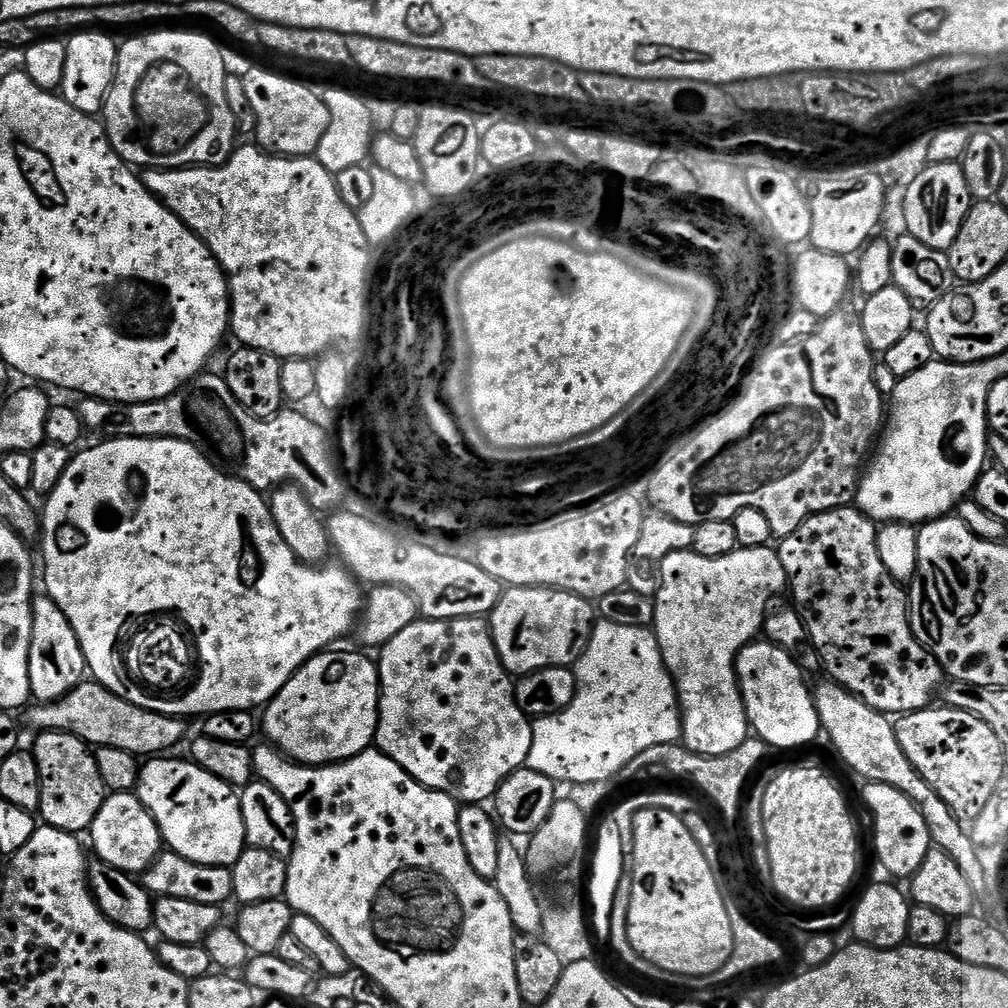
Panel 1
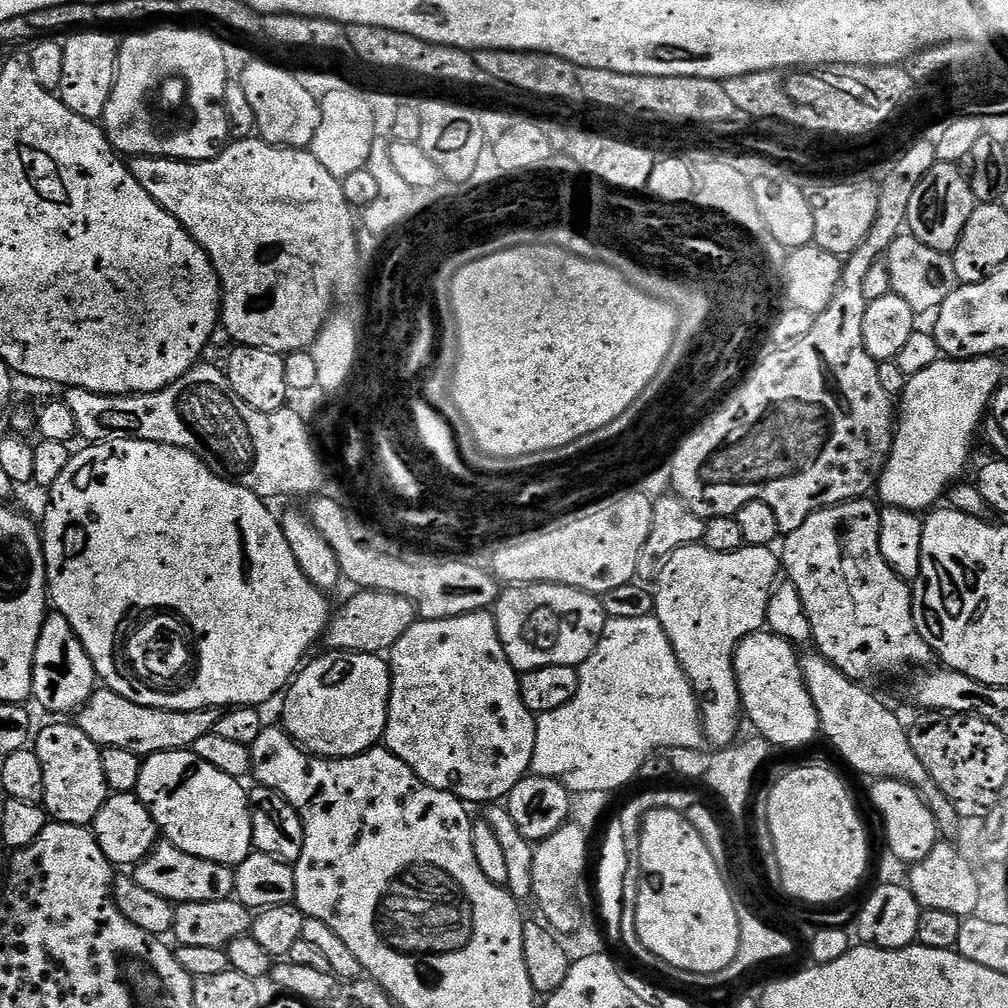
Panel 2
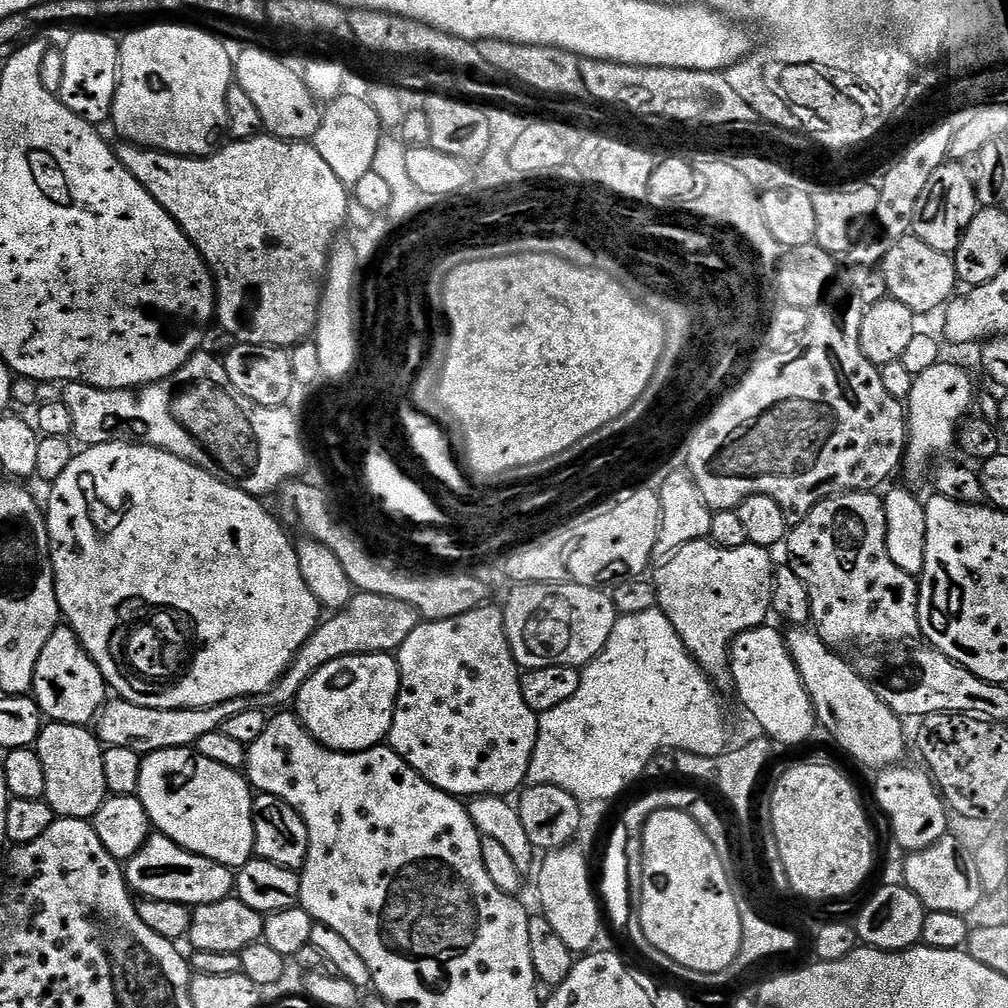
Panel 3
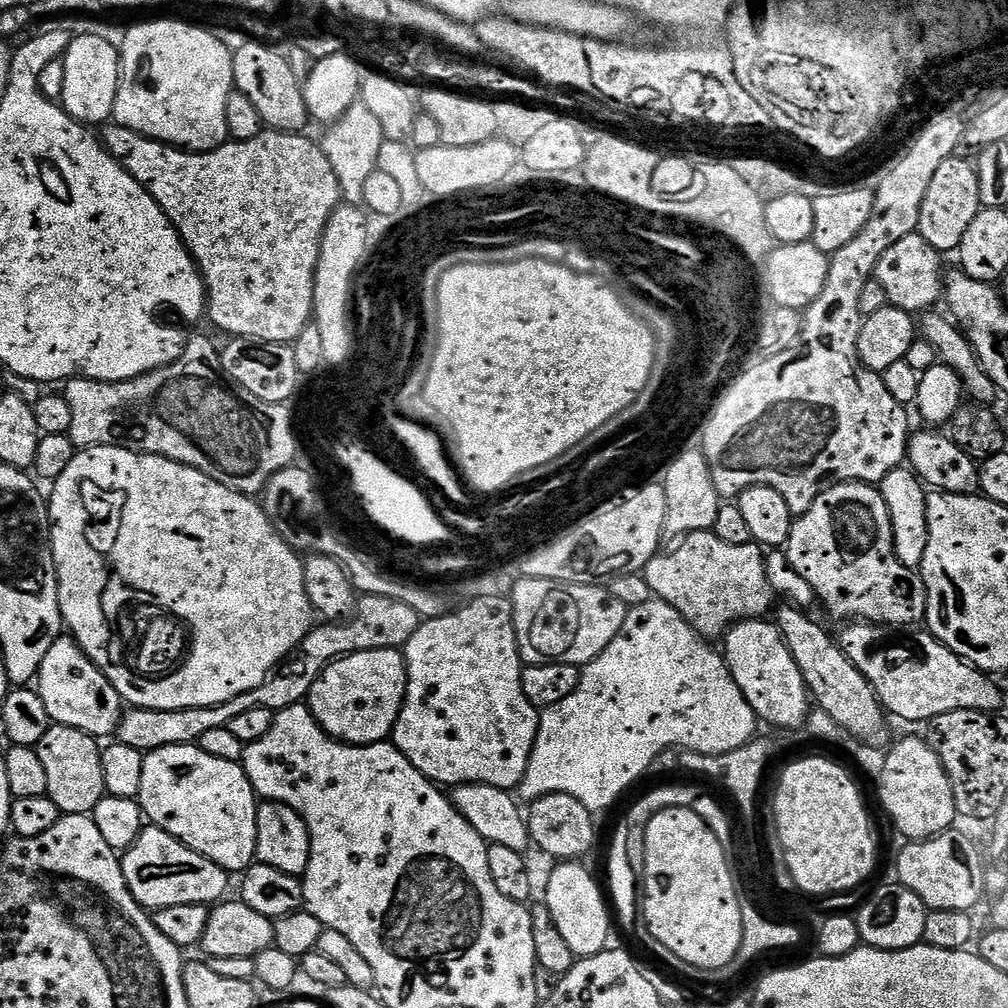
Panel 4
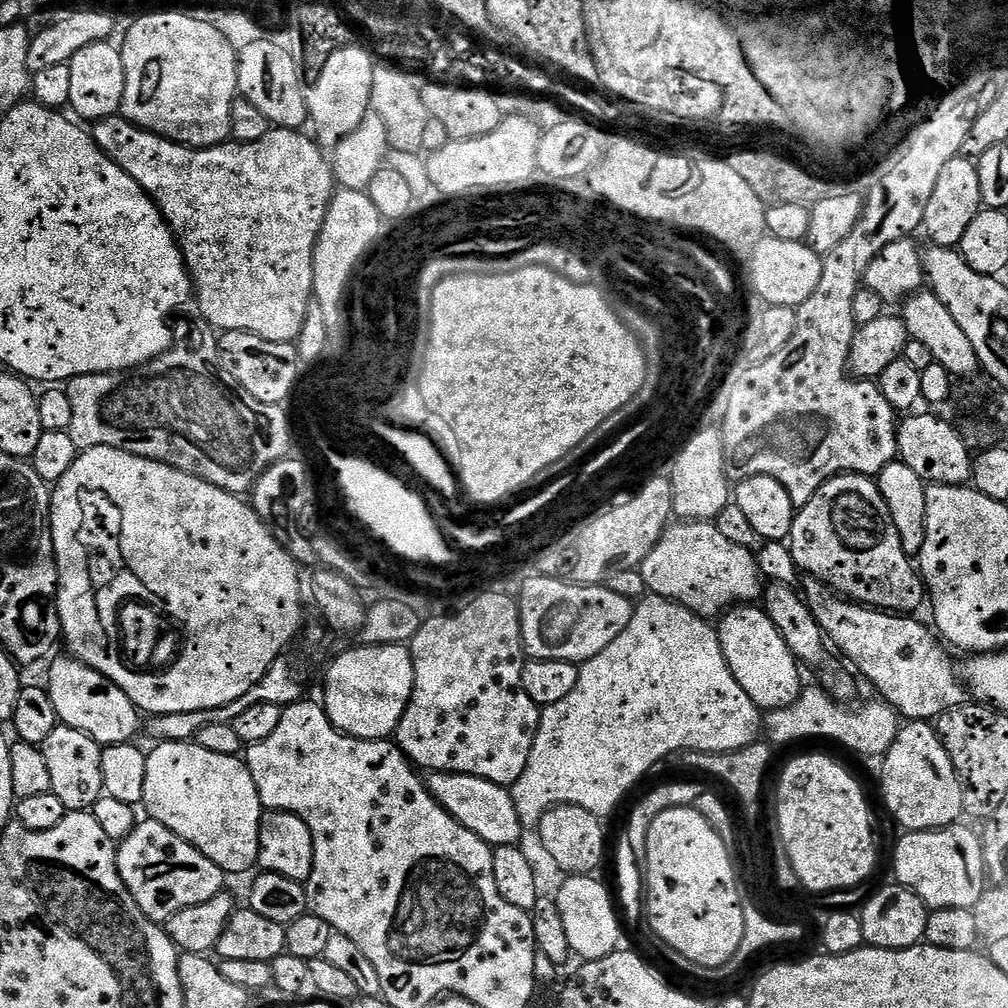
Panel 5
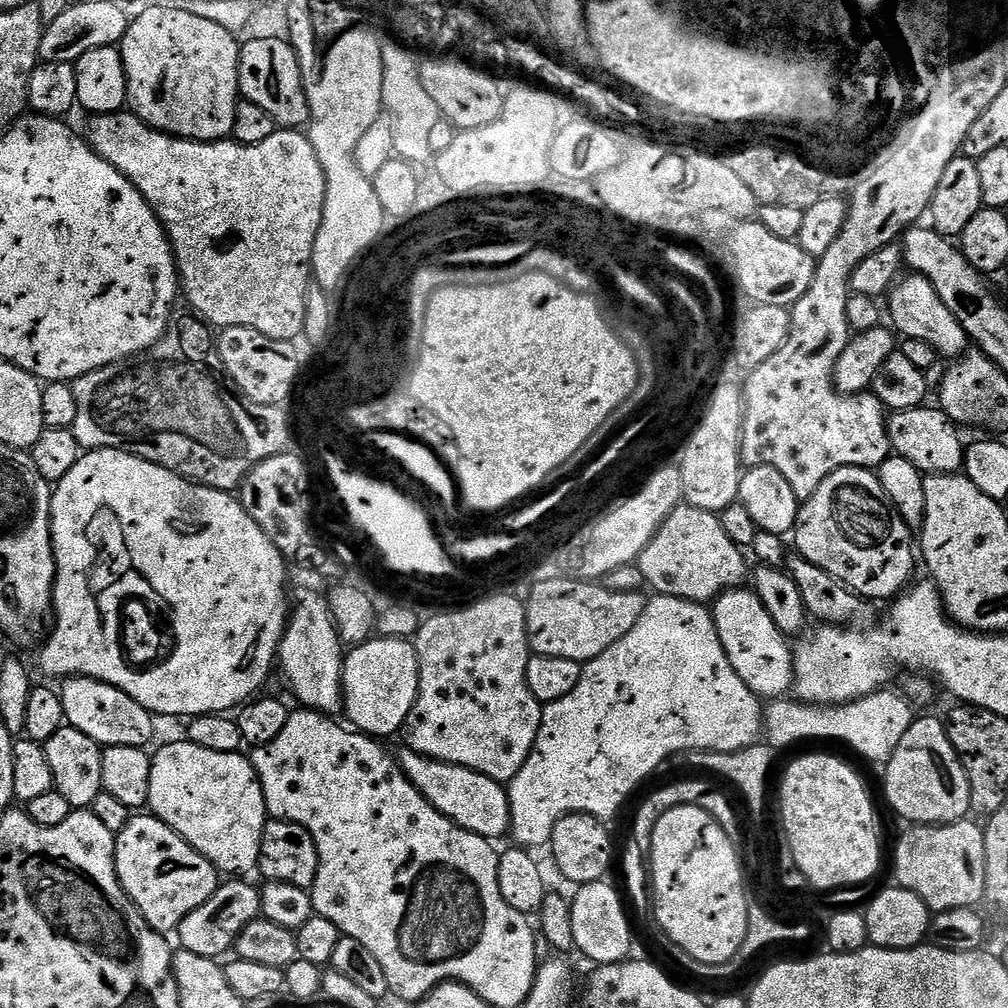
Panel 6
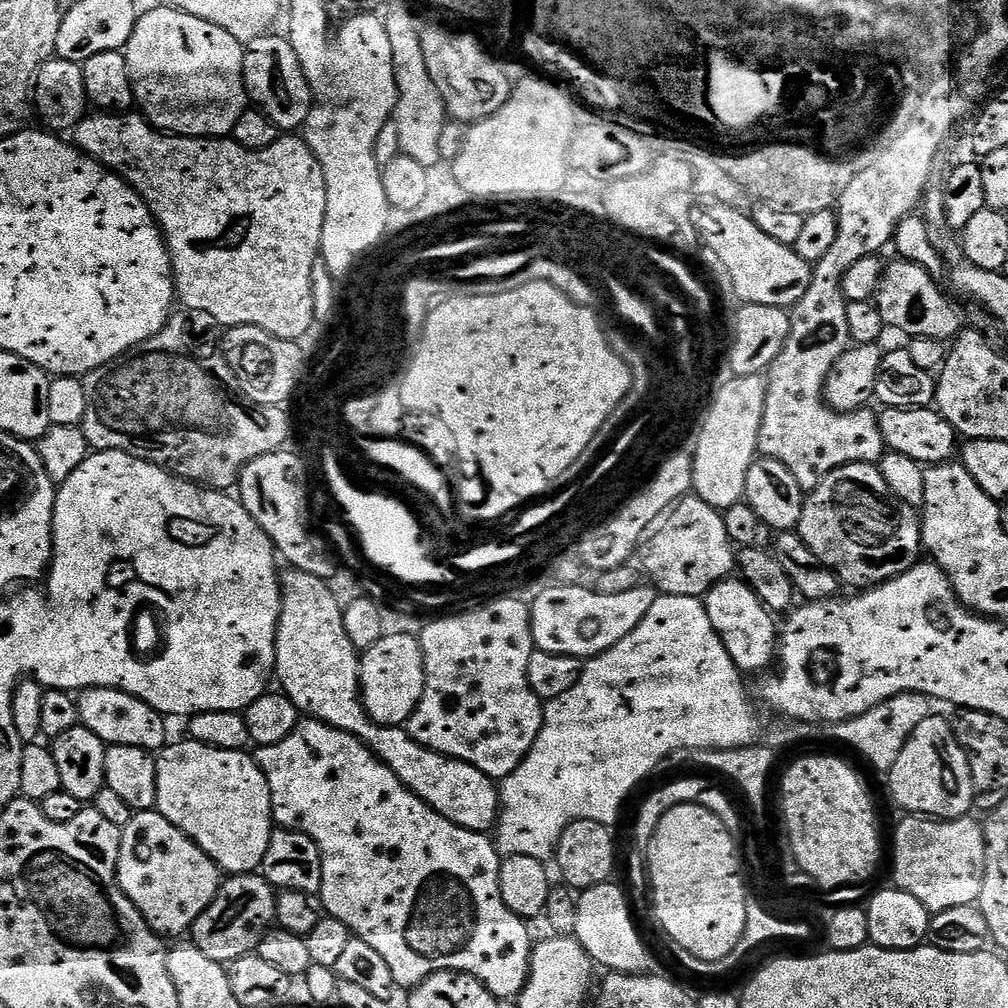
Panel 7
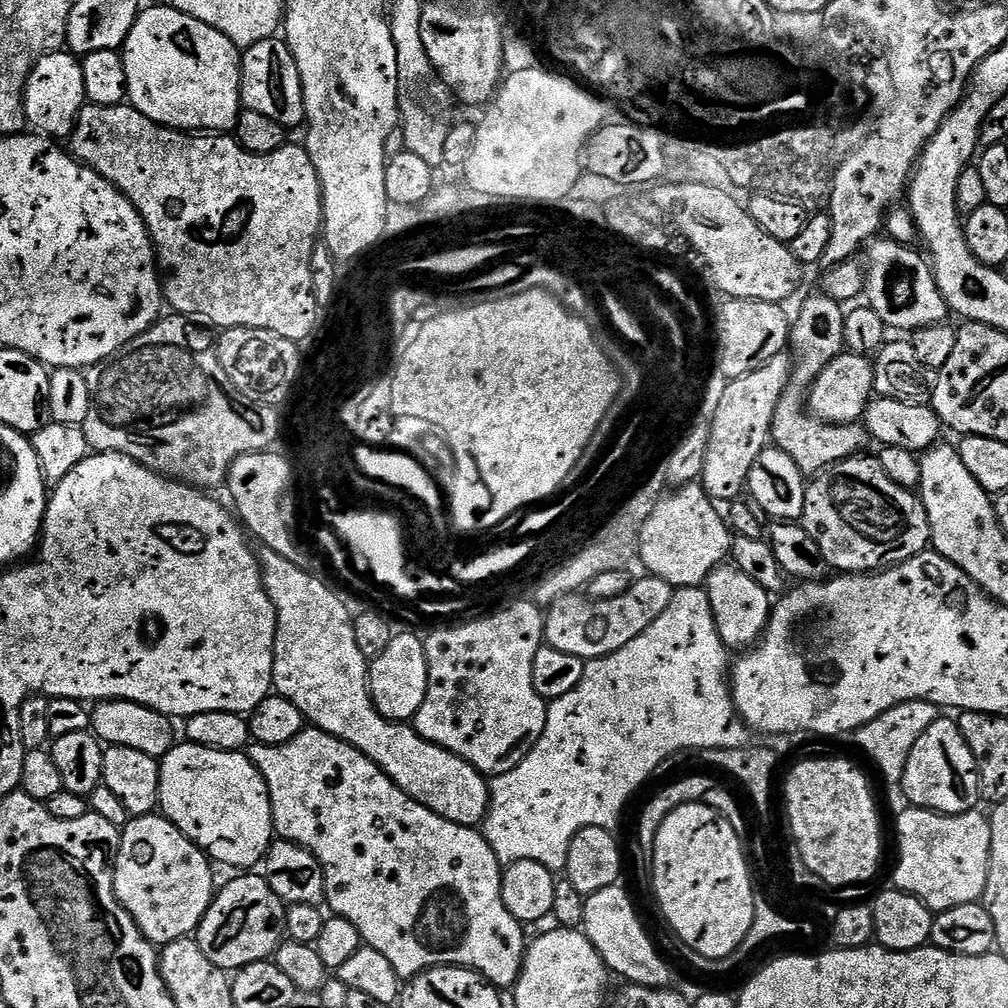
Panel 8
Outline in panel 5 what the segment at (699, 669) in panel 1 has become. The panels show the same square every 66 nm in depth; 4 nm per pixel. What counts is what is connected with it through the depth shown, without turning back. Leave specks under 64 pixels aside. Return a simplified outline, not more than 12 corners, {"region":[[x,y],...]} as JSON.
{"region":[[673,523],[639,569],[705,618],[762,596],[757,553]]}

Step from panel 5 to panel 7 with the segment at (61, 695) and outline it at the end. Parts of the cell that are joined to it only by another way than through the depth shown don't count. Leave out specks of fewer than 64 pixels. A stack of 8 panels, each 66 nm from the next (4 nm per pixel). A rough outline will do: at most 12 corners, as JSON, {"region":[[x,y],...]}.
{"region":[[118,688],[83,689],[80,724],[105,745],[156,754],[162,713]]}

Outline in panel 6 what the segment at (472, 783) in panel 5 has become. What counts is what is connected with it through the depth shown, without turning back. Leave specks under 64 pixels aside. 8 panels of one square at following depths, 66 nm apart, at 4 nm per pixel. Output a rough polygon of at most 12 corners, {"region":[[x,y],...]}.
{"region":[[401,747],[400,769],[460,828],[493,842],[512,826],[508,789]]}

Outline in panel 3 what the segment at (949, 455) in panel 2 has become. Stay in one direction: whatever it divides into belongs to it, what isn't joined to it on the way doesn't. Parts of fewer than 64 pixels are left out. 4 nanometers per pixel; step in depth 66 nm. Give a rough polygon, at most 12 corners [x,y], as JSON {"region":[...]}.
{"region":[[941,362],[906,402],[906,468],[953,450],[974,404],[964,368]]}

